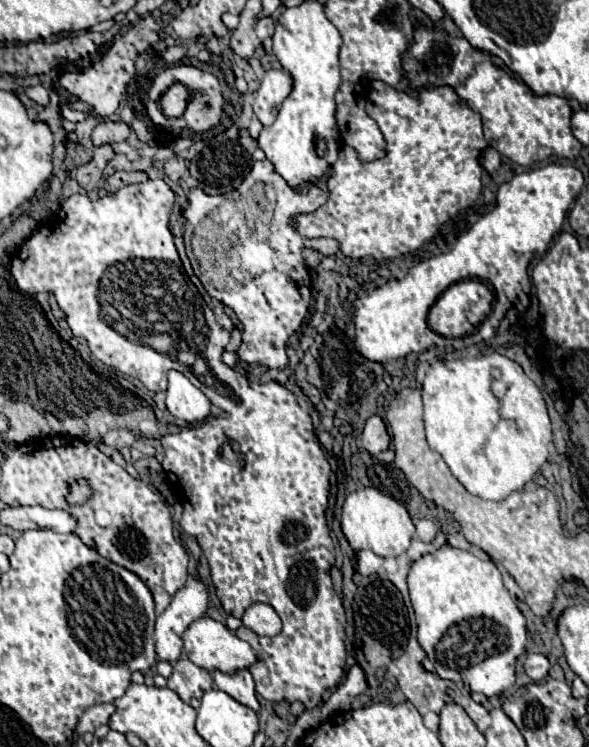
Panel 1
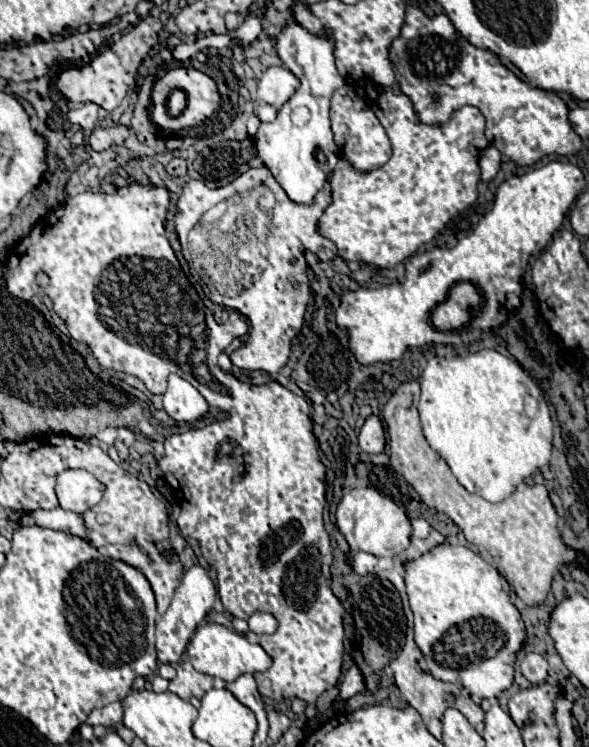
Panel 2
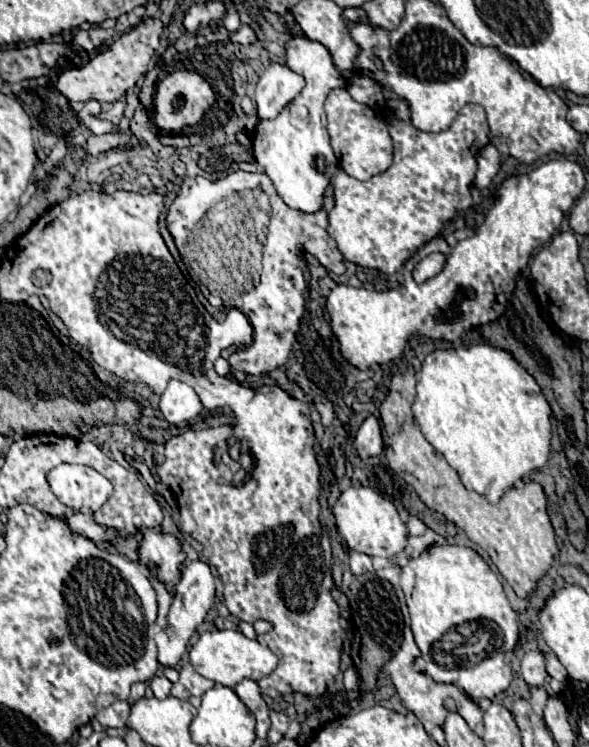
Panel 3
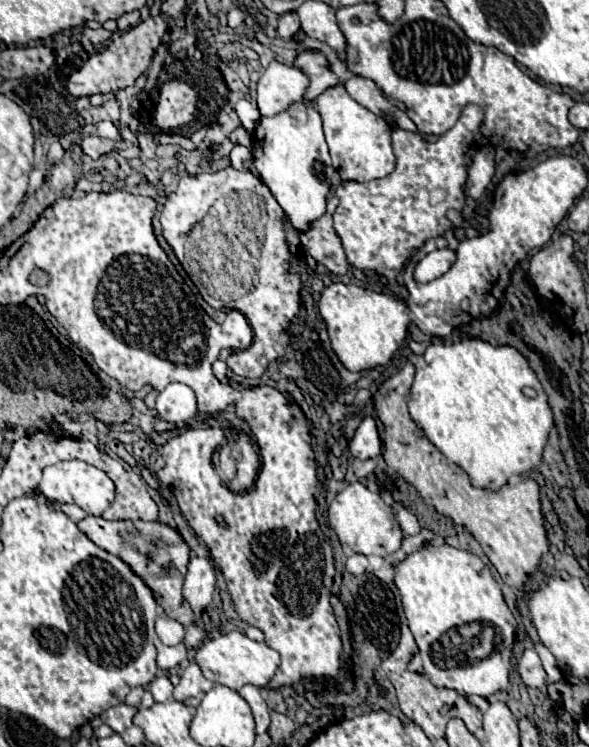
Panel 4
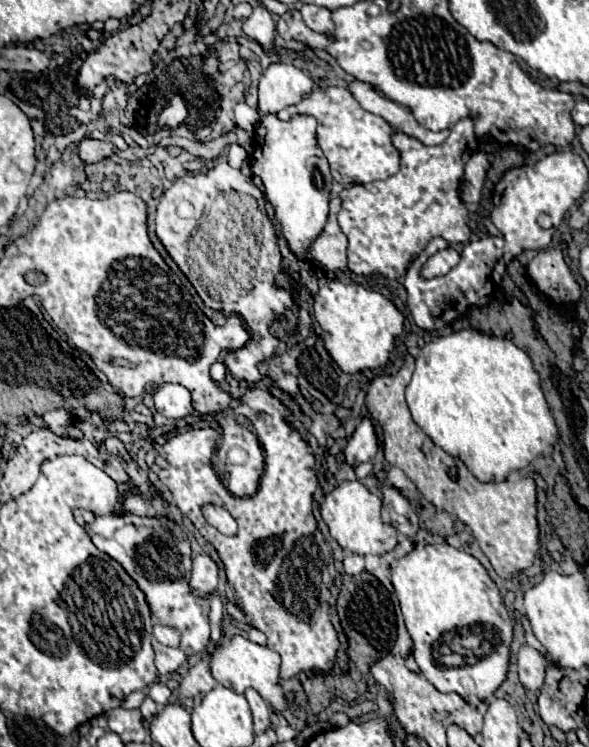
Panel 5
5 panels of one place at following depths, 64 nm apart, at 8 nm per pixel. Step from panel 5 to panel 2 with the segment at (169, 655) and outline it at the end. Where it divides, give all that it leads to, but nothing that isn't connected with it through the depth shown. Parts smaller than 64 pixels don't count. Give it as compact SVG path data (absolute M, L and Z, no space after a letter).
M196 564L184 572L182 584L176 588L176 594L172 598L172 604L168 606L166 614L158 618L156 622L156 652L158 652L158 662L162 664L178 664L182 660L182 654L186 650L188 640L192 638L194 628L206 618L208 610L212 608L216 598L216 588L208 576L208 572Z

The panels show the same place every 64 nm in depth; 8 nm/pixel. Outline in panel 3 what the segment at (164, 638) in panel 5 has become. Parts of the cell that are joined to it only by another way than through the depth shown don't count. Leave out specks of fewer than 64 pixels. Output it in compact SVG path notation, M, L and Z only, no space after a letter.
M150 568L150 580L152 580L152 586L158 594L158 626L166 626L166 614L168 614L168 608L172 604L172 592L166 590L166 586L158 580L154 568Z

